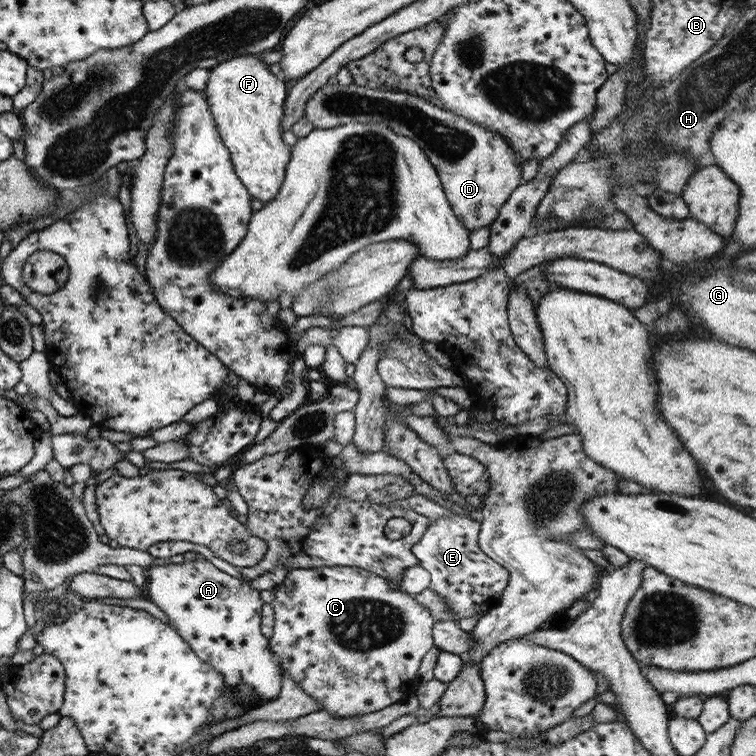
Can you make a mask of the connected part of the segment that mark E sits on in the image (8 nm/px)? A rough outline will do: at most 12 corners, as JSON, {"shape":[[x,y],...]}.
{"shape":[[437,517],[411,547],[455,623],[497,606],[509,572],[480,523]]}

